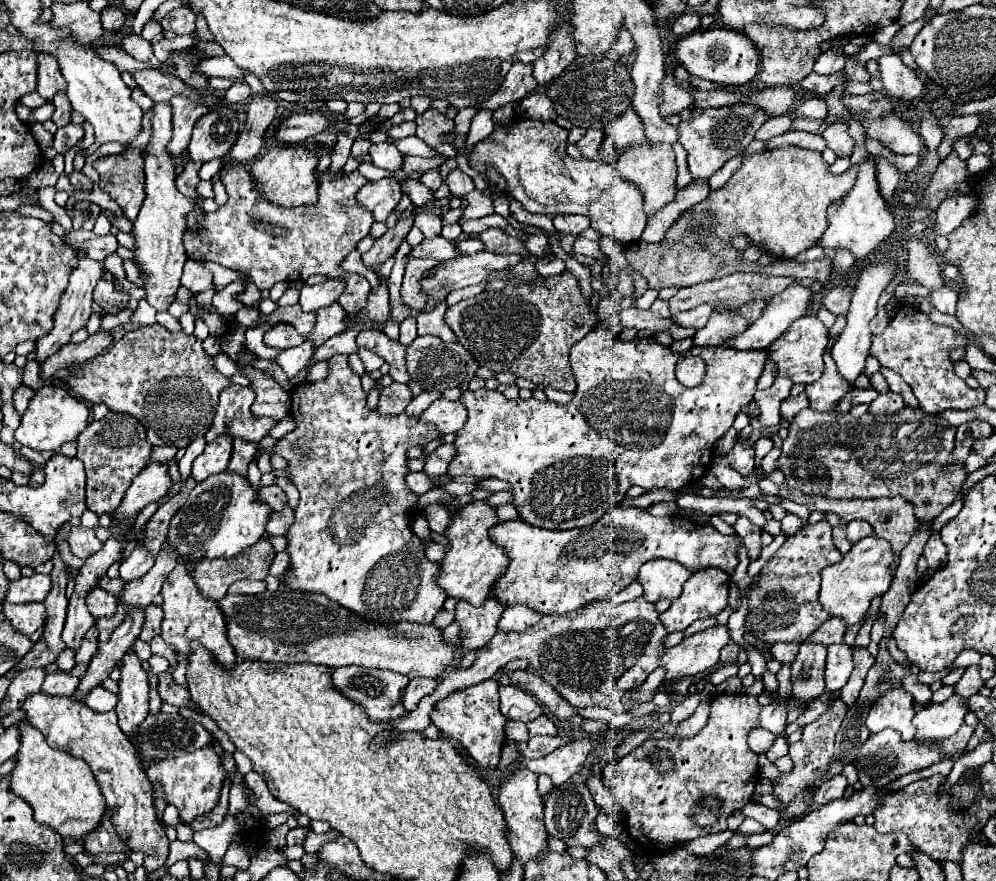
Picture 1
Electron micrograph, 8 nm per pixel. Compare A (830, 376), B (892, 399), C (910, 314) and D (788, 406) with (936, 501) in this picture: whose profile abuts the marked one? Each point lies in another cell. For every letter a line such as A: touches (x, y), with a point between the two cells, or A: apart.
A: touches (819, 411)
B: touches (884, 415)
C: touches (928, 413)
D: touches (798, 413)

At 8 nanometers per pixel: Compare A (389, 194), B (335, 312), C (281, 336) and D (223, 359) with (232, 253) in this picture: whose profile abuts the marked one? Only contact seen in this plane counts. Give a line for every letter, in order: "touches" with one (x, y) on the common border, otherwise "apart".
A: touches (361, 204)
B: touches (344, 309)
C: apart
D: apart

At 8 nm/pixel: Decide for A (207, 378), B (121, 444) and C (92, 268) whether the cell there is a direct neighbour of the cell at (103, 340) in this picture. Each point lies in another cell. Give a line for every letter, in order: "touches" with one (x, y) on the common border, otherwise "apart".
A: touches (96, 355)
B: apart
C: touches (55, 352)

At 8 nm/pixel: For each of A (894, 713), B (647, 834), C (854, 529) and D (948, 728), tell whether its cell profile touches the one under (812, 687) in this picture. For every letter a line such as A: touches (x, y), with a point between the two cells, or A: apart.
A: apart
B: apart
C: apart
D: apart

